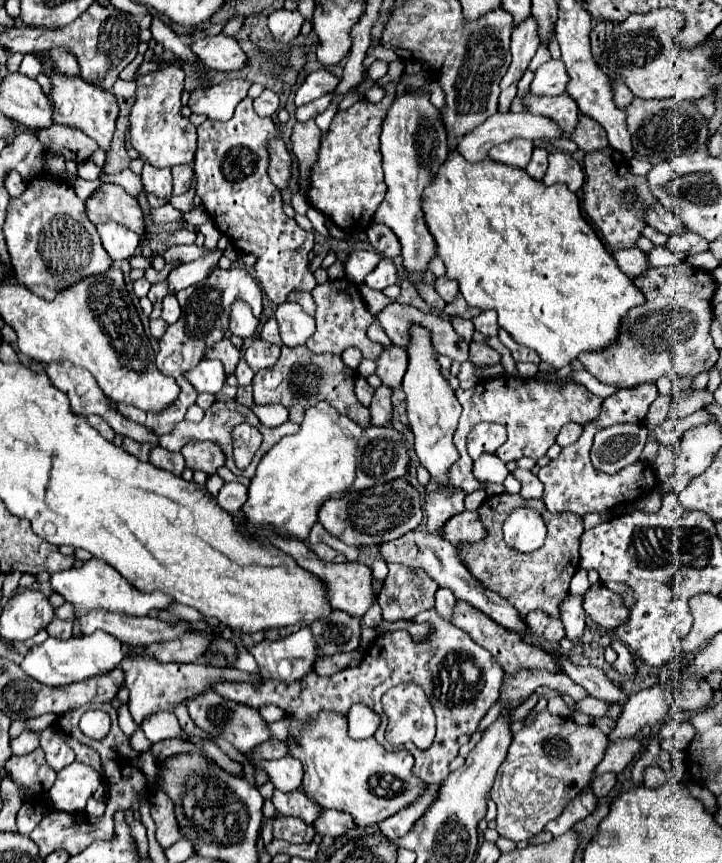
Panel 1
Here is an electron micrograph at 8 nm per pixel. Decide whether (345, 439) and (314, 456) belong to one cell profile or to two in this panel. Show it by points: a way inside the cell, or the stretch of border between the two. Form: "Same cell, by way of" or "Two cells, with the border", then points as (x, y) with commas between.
Same cell, by way of (329, 448)

